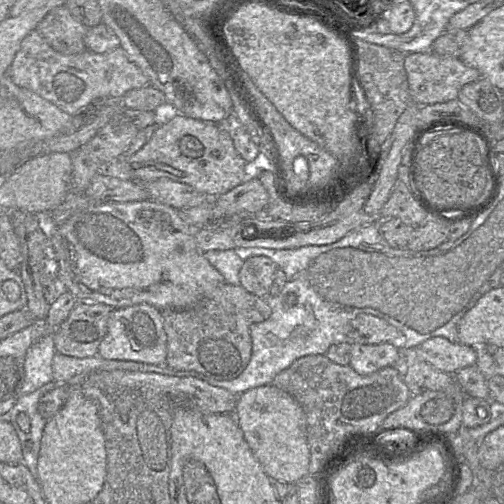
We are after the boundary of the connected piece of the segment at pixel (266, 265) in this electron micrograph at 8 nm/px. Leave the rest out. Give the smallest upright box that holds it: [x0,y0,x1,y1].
[239,256,277,297]

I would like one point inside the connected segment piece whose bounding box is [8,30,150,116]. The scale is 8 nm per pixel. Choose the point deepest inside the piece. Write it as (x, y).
(70, 82)

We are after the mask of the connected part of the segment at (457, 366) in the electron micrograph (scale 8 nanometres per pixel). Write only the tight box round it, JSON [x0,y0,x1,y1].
[419,337,476,375]

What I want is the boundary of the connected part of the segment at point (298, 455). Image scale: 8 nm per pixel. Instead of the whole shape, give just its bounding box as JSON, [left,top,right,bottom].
[233,384,309,484]

